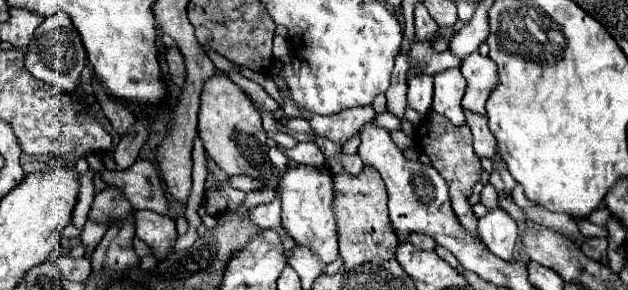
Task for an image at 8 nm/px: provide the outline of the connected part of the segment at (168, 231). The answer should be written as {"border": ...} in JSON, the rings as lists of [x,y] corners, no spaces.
{"border":[[[135,210],[133,216],[135,216],[135,236],[141,238],[159,260],[163,260],[177,240],[175,222],[169,216],[151,210]]]}

